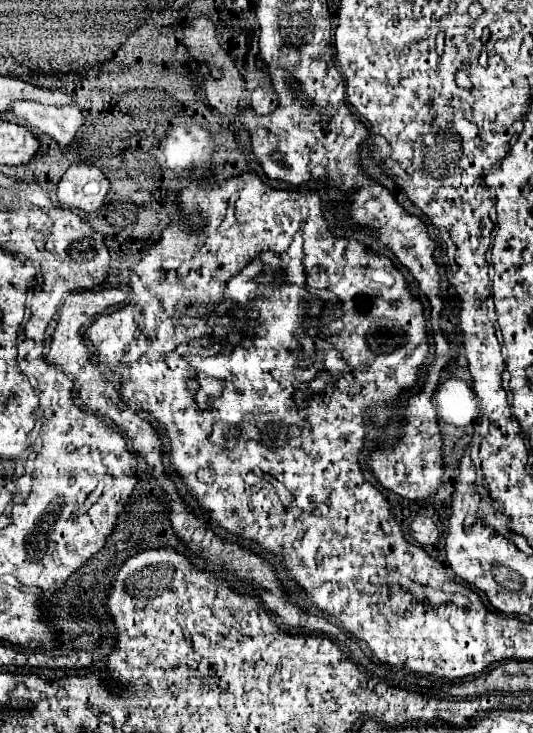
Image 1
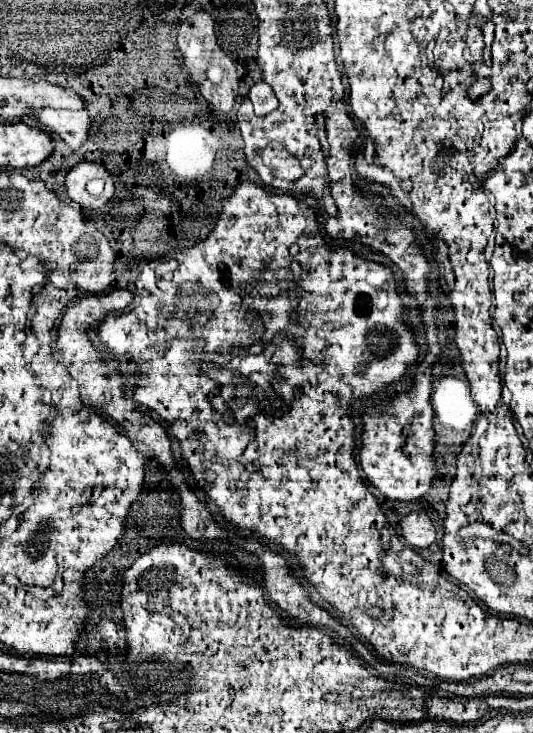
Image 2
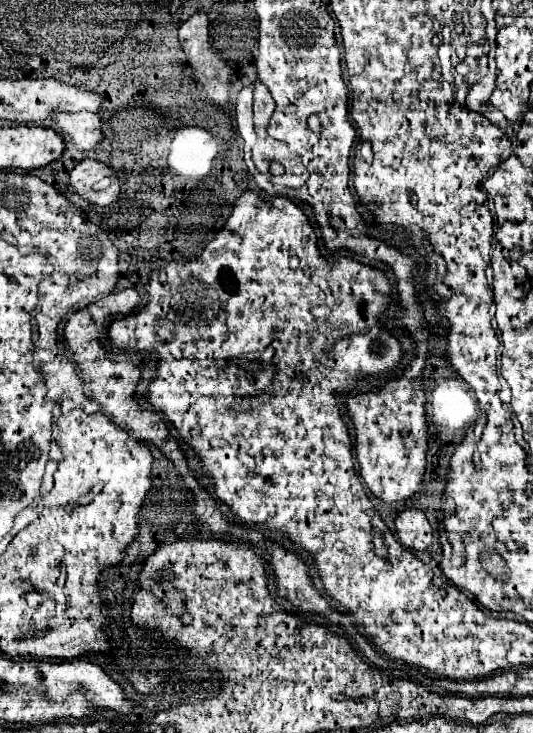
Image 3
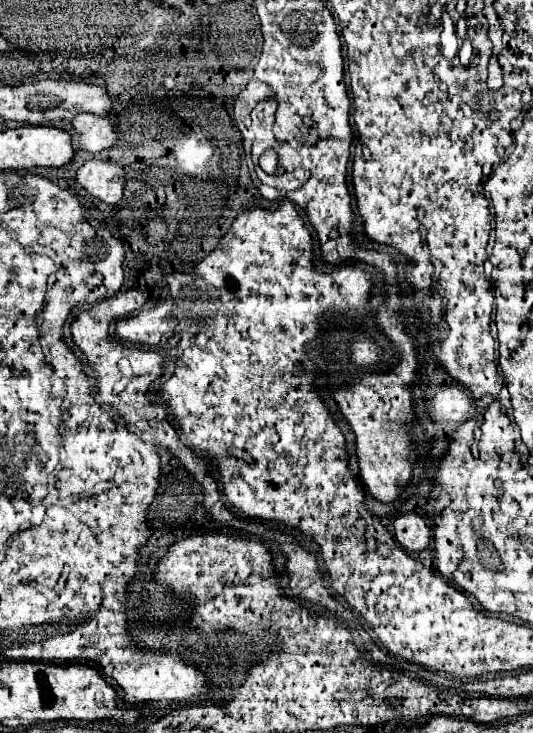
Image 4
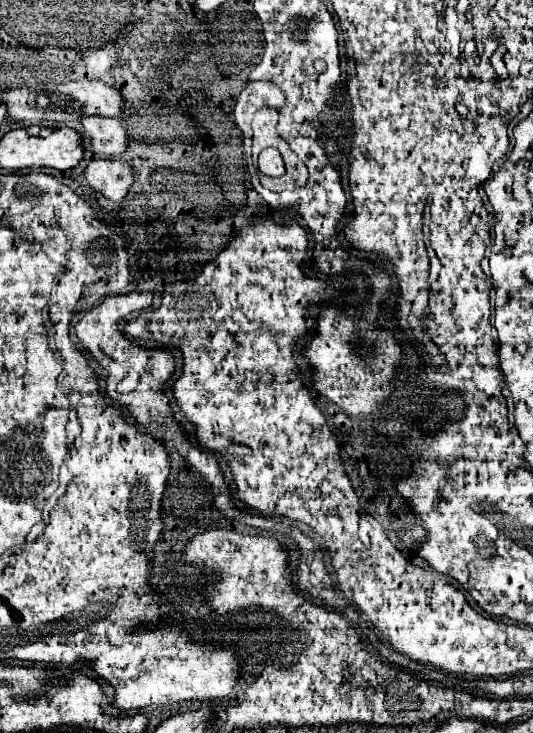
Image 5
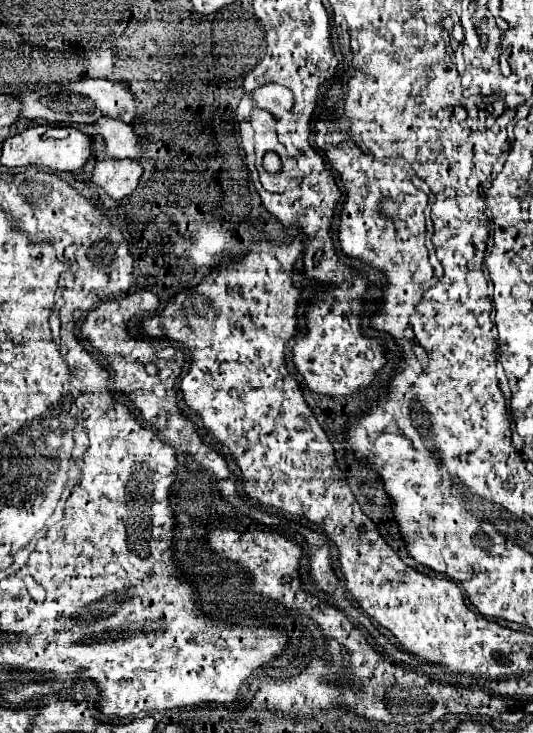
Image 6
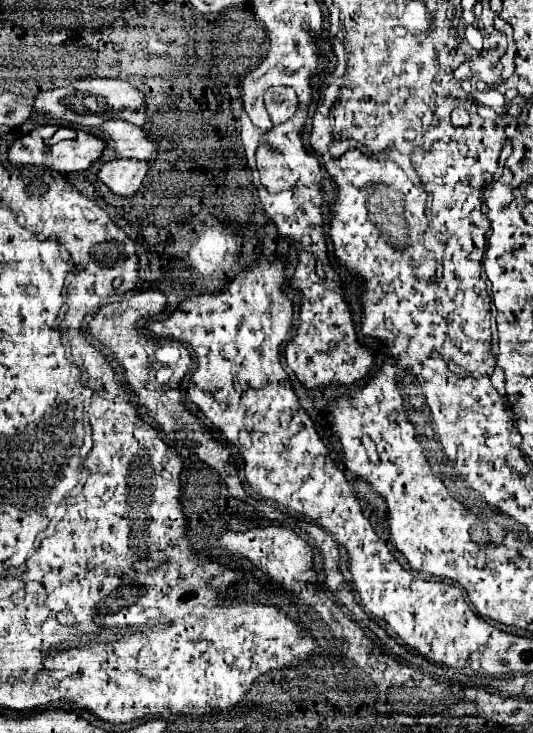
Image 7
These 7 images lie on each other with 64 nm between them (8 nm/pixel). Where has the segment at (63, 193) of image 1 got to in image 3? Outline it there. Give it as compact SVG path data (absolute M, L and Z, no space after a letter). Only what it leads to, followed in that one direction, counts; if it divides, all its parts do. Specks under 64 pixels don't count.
M82 160L72 170L70 184L82 198L100 206L108 206L120 196L116 170L98 160Z

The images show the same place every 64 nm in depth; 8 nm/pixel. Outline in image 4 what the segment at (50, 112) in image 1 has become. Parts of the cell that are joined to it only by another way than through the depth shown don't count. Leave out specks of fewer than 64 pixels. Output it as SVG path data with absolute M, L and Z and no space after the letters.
M82 112L72 120L72 126L80 132L80 138L82 138L80 142L88 152L102 152L118 144L114 126L104 116Z

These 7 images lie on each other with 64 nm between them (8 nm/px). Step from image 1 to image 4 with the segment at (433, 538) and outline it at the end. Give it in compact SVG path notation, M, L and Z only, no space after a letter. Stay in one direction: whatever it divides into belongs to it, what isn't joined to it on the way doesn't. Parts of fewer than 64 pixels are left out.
M416 513L403 514L393 520L394 538L408 552L420 552L428 548L431 539L431 528L424 518Z

